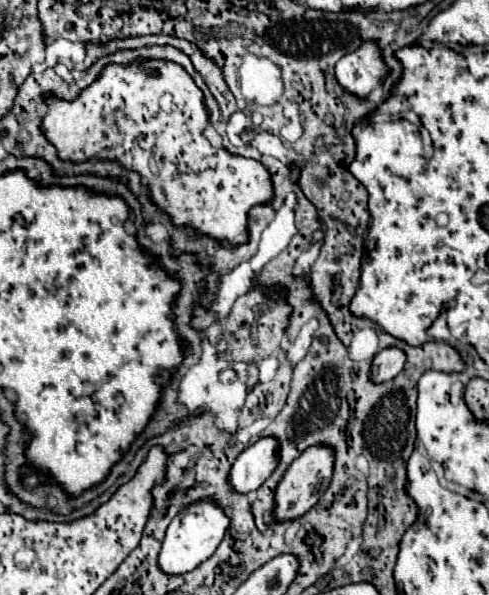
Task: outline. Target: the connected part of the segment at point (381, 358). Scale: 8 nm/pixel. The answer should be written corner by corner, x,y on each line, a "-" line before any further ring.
394,346
384,348
374,356
370,376
374,382
392,380
404,368
404,362
406,362
406,354
400,348
394,348

